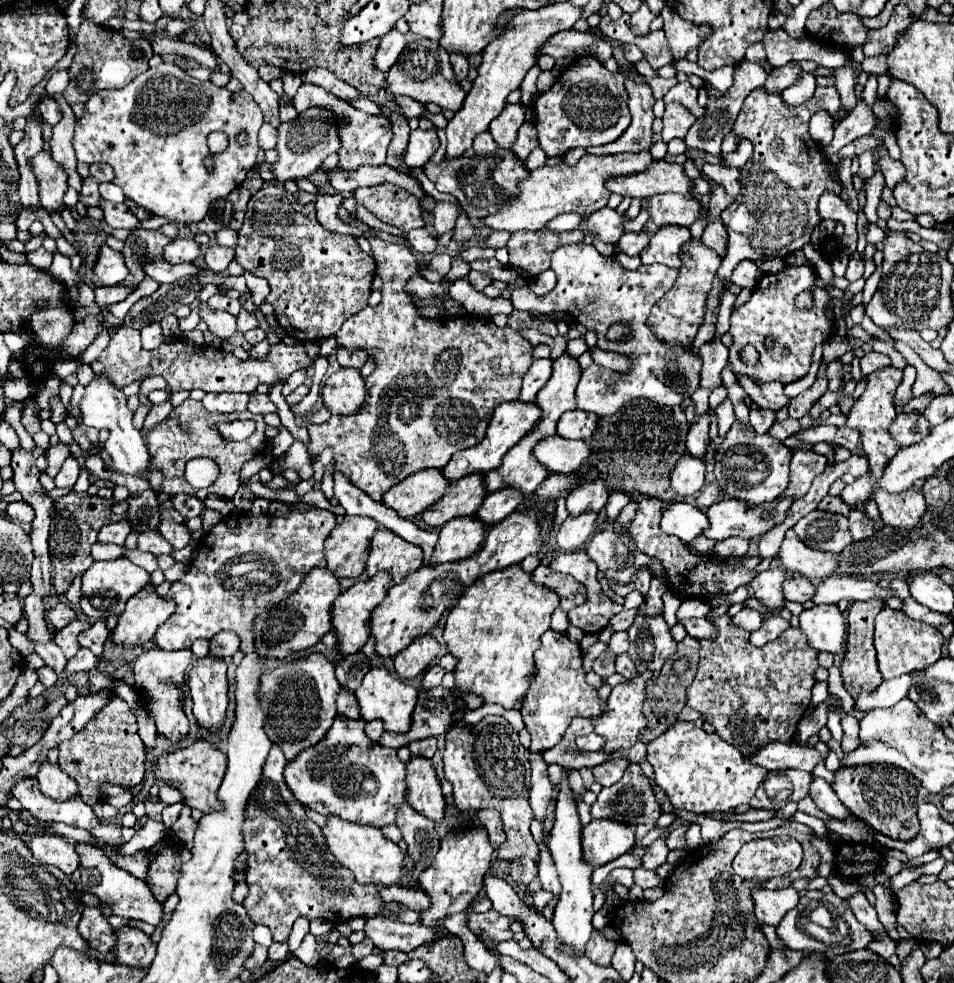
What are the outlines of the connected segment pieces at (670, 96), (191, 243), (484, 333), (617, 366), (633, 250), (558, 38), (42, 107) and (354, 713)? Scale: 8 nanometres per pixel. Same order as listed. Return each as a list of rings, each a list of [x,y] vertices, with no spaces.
[[[682,82],[670,88],[670,92],[664,96],[664,102],[678,102],[686,110],[690,110],[694,116],[702,116],[704,108],[698,104],[696,98],[698,98],[698,90],[690,82]]]
[[[182,238],[172,240],[172,242],[164,248],[164,252],[162,252],[164,260],[170,262],[170,264],[194,262],[194,260],[198,258],[198,254],[200,254],[198,242],[196,242],[196,240],[182,240]]]
[[[354,228],[354,236],[364,236],[374,250],[376,274],[384,282],[382,302],[376,308],[364,308],[362,312],[350,316],[334,338],[342,348],[364,348],[376,362],[376,368],[366,378],[368,390],[362,412],[358,412],[358,416],[332,416],[326,424],[320,426],[310,424],[308,450],[319,453],[322,448],[331,447],[334,450],[336,470],[342,470],[370,498],[380,500],[382,492],[386,492],[406,476],[424,468],[442,470],[456,452],[476,446],[484,438],[494,408],[502,402],[518,400],[522,378],[532,366],[534,348],[520,336],[520,332],[512,330],[510,326],[498,328],[488,318],[422,318],[410,296],[404,292],[406,282],[412,278],[412,274],[416,274],[416,258],[412,250],[394,242],[380,240],[372,232],[360,228]]]
[[[596,346],[591,349],[592,359],[595,364],[607,367],[616,372],[626,372],[630,368],[631,362],[628,357],[616,354],[615,352],[606,352]]]
[[[640,230],[640,232],[628,232],[618,242],[618,246],[622,248],[622,252],[628,254],[628,256],[638,256],[648,244],[650,244],[650,234],[646,234],[644,230]]]
[[[564,30],[564,32],[556,32],[554,36],[550,36],[544,44],[542,50],[538,50],[540,54],[550,54],[552,58],[562,58],[562,56],[574,56],[574,50],[580,46],[590,46],[594,42],[594,34],[582,34],[576,30]]]
[[[52,98],[42,100],[42,102],[38,104],[38,110],[40,110],[42,120],[44,120],[44,122],[48,122],[50,126],[56,126],[56,124],[60,122],[60,118],[62,118],[62,112],[60,112],[58,104],[56,104]]]
[[[340,692],[338,694],[338,714],[340,716],[346,716],[350,720],[358,720],[358,706],[356,706],[356,700],[354,700],[354,694],[350,692]]]

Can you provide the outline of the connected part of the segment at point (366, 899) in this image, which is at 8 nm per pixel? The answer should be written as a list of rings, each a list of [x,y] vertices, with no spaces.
[[[272,746],[262,766],[260,786],[254,788],[254,792],[250,794],[246,802],[246,816],[244,816],[242,832],[244,832],[244,852],[248,854],[248,864],[246,864],[248,896],[244,898],[242,906],[246,908],[250,920],[254,924],[268,926],[274,942],[286,942],[296,918],[306,918],[306,920],[322,918],[332,924],[342,924],[352,918],[378,916],[384,908],[384,900],[380,898],[378,888],[358,884],[354,880],[354,874],[346,870],[344,866],[340,866],[338,860],[330,854],[322,830],[306,816],[304,806],[298,804],[290,788],[286,788],[286,782],[282,780],[284,766],[286,766],[286,760],[282,756],[282,750],[278,746]]]

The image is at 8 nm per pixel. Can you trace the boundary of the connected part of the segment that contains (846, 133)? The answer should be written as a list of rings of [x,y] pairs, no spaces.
[[[856,104],[854,110],[850,112],[850,118],[842,120],[842,124],[836,126],[836,132],[834,132],[834,140],[830,146],[822,148],[826,152],[826,158],[832,162],[832,168],[838,170],[838,158],[836,158],[836,152],[840,148],[844,148],[846,144],[850,144],[852,140],[860,138],[860,136],[866,136],[872,132],[872,128],[876,128],[876,116],[874,112],[864,106],[864,104]]]

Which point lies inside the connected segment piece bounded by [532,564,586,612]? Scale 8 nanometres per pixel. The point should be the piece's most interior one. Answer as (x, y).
(572, 593)

